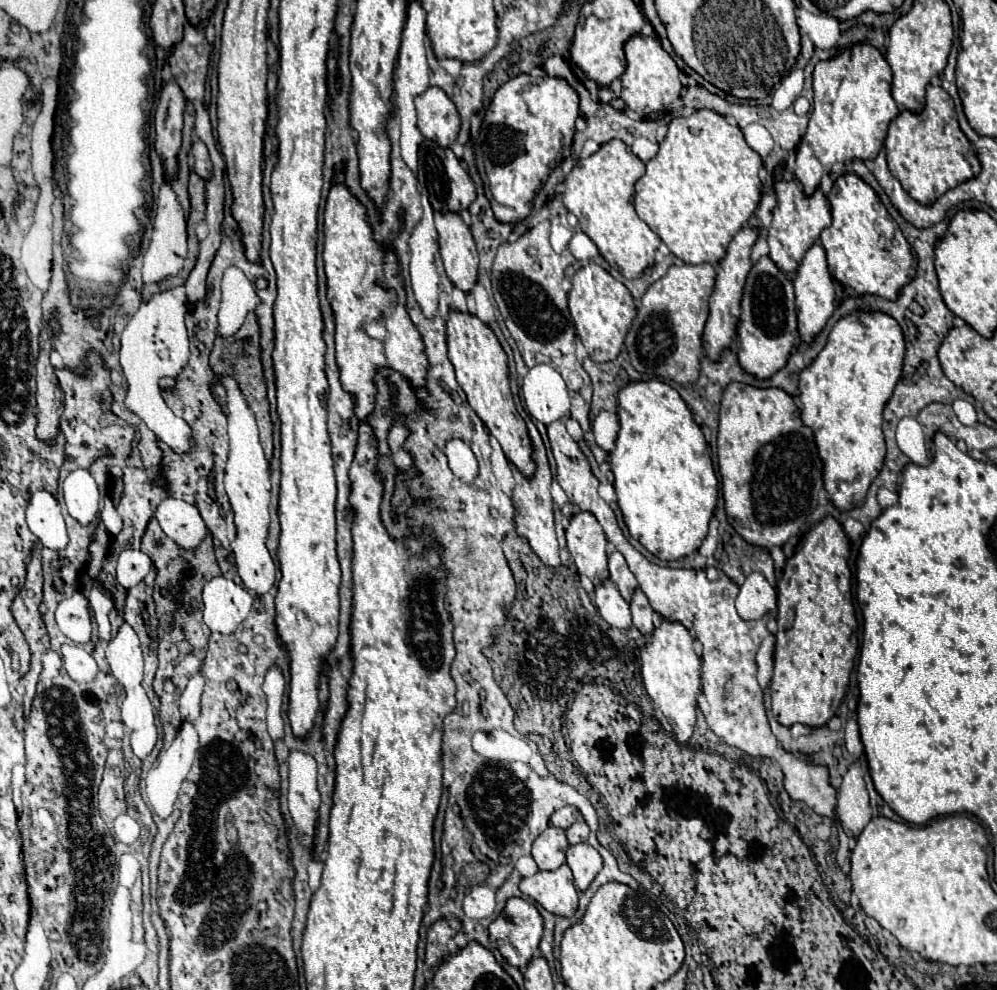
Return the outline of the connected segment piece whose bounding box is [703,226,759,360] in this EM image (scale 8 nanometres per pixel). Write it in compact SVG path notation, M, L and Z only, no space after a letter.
M743 226L741 232L735 234L735 238L731 240L725 258L721 260L721 270L717 268L717 282L715 282L715 290L713 296L709 300L709 320L703 332L705 344L707 344L707 354L717 360L721 350L733 346L733 336L737 330L737 322L739 322L739 314L741 314L741 296L743 296L743 286L745 286L745 278L751 270L751 250L755 246L759 238L759 230L755 226Z

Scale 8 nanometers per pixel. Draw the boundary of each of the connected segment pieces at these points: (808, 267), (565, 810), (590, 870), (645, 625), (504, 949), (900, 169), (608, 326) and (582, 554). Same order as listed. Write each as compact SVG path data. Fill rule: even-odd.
M817 242L813 244L803 260L799 262L799 268L793 276L795 286L795 298L797 298L797 318L799 318L799 334L803 342L811 342L821 328L827 324L835 310L835 288L833 288L833 276L827 268L827 254L825 248Z
M563 806L551 814L551 824L559 828L569 828L579 818L579 810L575 806Z
M579 842L575 846L569 846L567 864L573 870L577 890L583 892L583 890L587 890L587 886L593 882L593 878L601 870L603 858L599 856L599 852L593 846L589 846L587 842Z
M635 588L635 592L633 592L631 616L633 616L633 626L641 634L651 634L651 628L653 628L653 608L649 606L649 600L643 594L641 588Z
M509 898L503 914L489 926L491 942L501 942L499 952L517 968L525 966L533 958L535 950L539 948L541 934L543 916L535 904L523 898Z
M927 86L925 108L921 112L903 110L891 120L885 150L891 174L921 204L935 202L943 192L955 188L955 184L979 174L979 160L957 124L953 100L939 86Z
M589 262L583 268L579 268L571 284L573 288L569 290L569 312L589 358L595 362L615 360L623 348L625 334L631 328L631 322L637 314L631 292L623 282L615 280L607 270L603 270L595 262Z
M587 510L571 516L567 526L567 548L577 572L589 576L593 584L609 578L605 532Z

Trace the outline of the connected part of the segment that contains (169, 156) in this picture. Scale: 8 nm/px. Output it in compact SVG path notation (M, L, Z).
M171 76L169 80L165 80L165 86L163 86L161 98L159 98L159 106L155 112L155 132L157 132L155 148L163 158L167 178L173 178L177 172L175 158L181 148L183 108L185 108L183 90Z

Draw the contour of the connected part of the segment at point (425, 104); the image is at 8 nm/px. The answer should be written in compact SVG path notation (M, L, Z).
M429 86L421 96L417 96L415 108L419 116L417 126L425 138L443 146L451 146L455 142L461 118L453 100L439 86Z

